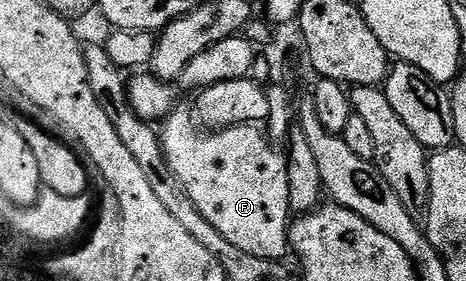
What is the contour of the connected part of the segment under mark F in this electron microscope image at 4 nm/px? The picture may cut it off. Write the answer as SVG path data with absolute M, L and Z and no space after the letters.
M172 107L162 121L159 140L173 174L189 198L193 198L193 206L237 250L282 261L282 256L289 252L289 225L293 220L286 155L255 129L258 127L237 124L233 128L204 130L188 109L187 113L179 107Z

